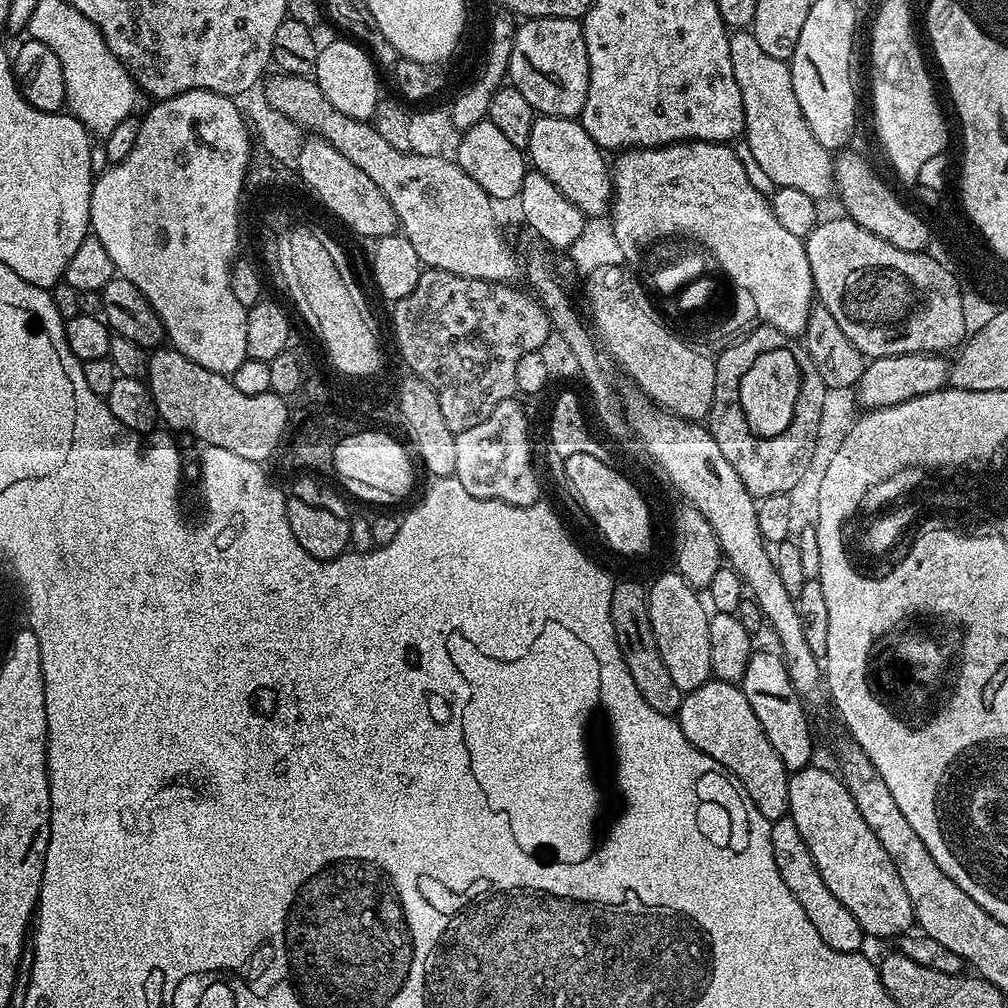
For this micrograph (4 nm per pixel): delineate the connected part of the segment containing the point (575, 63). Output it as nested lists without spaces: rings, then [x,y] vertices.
[[[537,16],[528,18],[517,27],[514,36],[514,46],[510,50],[510,66],[508,67],[508,80],[511,87],[518,90],[518,94],[522,94],[522,98],[526,98],[526,102],[530,102],[532,111],[542,116],[571,116],[579,117],[582,106],[586,106],[586,94],[588,93],[588,75],[590,74],[590,62],[586,54],[586,42],[584,41],[584,30],[579,19],[571,20],[570,18],[558,18],[557,16]]]

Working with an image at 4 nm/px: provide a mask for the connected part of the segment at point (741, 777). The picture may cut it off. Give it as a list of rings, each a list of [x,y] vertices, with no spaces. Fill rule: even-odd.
[[[715,678],[707,680],[698,690],[683,693],[678,713],[682,734],[702,754],[710,754],[750,794],[754,806],[770,822],[788,815],[788,768],[770,746],[762,722],[758,722],[746,694],[739,686]]]

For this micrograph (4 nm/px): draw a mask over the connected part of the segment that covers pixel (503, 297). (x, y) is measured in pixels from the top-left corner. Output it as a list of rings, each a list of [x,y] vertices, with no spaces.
[[[424,268],[418,278],[418,286],[414,286],[414,290],[410,290],[410,294],[406,294],[406,298],[397,300],[391,305],[392,332],[396,335],[396,348],[400,351],[401,358],[408,363],[407,371],[413,376],[422,378],[422,382],[426,382],[426,386],[430,386],[430,390],[434,390],[434,394],[438,394],[438,407],[442,409],[442,415],[446,418],[446,426],[450,426],[452,432],[457,433],[462,430],[470,430],[470,426],[478,426],[478,422],[482,422],[486,418],[490,418],[490,414],[494,414],[494,410],[502,401],[513,399],[517,395],[514,373],[519,360],[525,354],[541,351],[545,347],[543,344],[547,342],[548,335],[550,337],[553,335],[552,322],[536,296],[532,294],[527,296],[522,289],[515,288],[516,286],[512,282],[495,284],[489,280],[467,280],[458,274],[450,274],[446,270]]]

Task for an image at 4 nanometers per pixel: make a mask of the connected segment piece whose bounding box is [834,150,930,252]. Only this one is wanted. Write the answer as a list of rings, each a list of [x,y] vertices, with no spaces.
[[[844,150],[834,160],[834,192],[841,196],[840,204],[844,207],[843,215],[849,220],[858,222],[870,234],[878,234],[890,246],[898,246],[898,250],[924,252],[930,239],[929,224],[919,215],[905,207],[900,207],[882,188],[876,188],[878,182],[870,178],[870,172],[865,166],[859,151]]]

